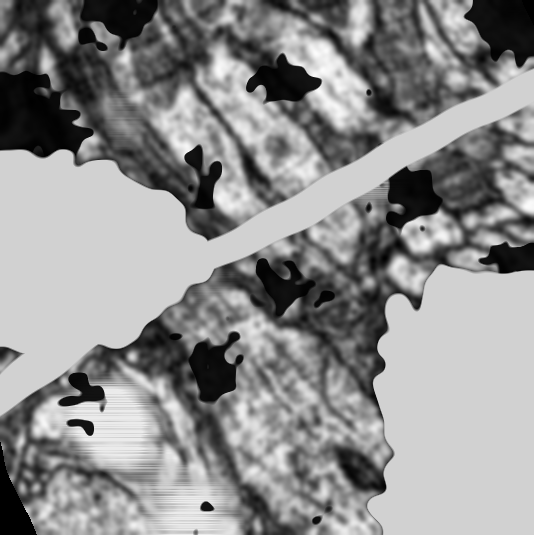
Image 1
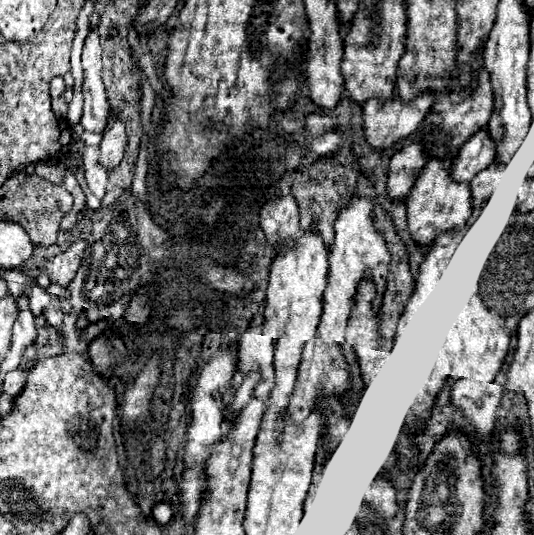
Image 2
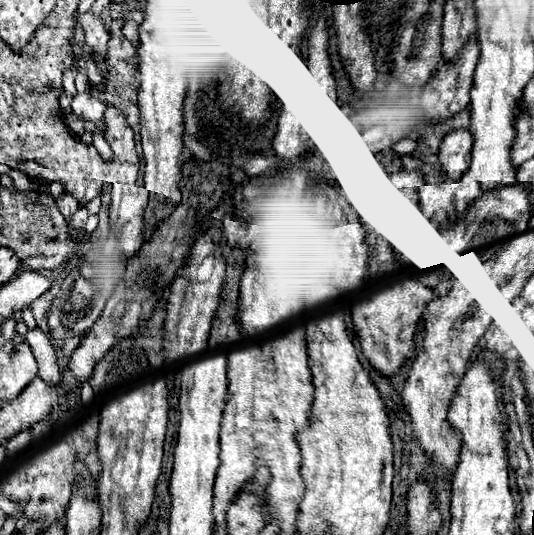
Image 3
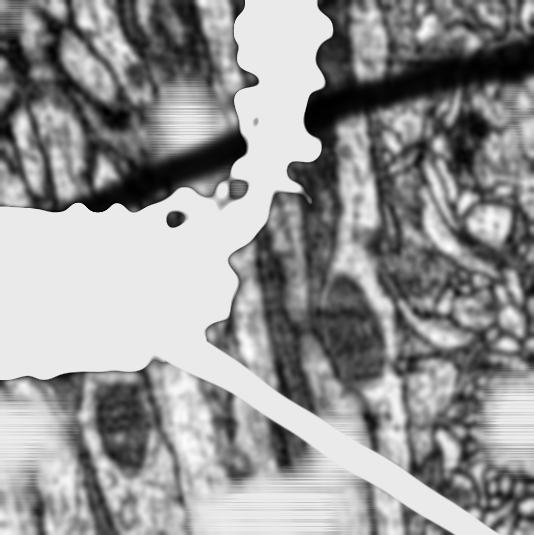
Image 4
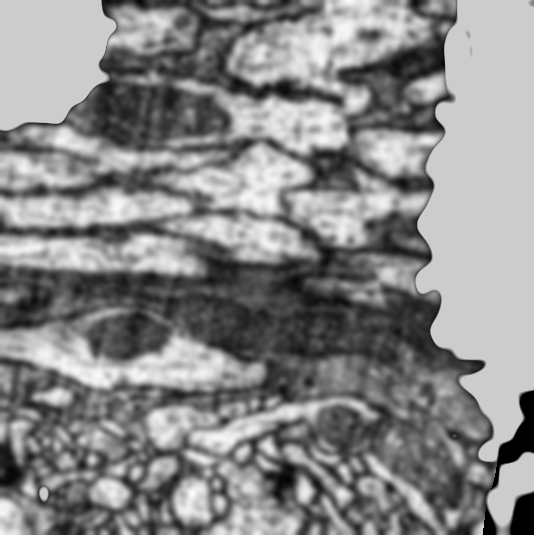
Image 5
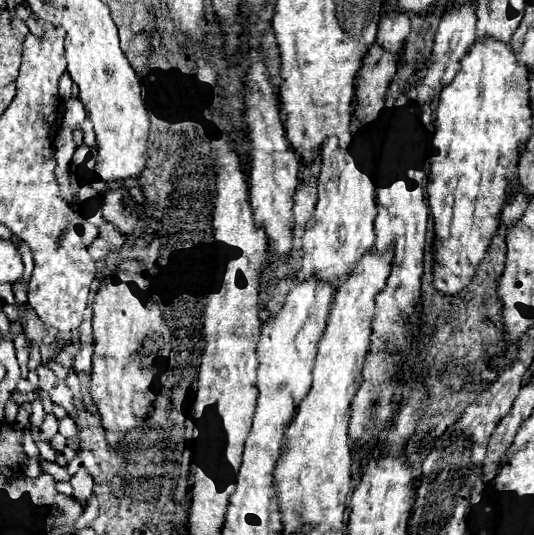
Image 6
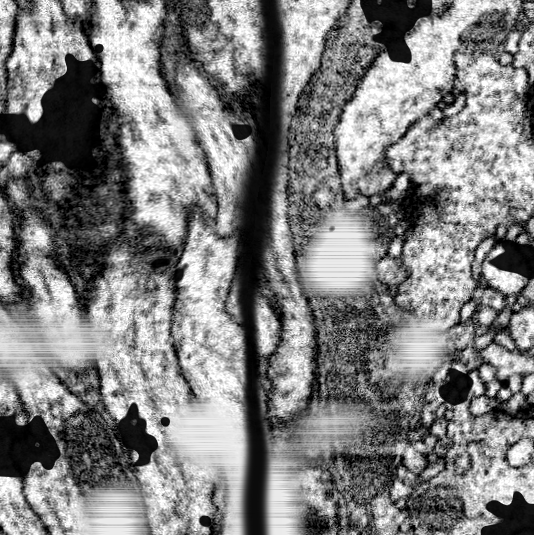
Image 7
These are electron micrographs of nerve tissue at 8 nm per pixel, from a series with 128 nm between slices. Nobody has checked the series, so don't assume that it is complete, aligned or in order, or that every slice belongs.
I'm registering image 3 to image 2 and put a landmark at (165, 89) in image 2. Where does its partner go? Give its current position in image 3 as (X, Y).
(180, 123)

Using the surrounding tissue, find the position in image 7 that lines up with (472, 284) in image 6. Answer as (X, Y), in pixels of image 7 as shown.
(66, 294)

